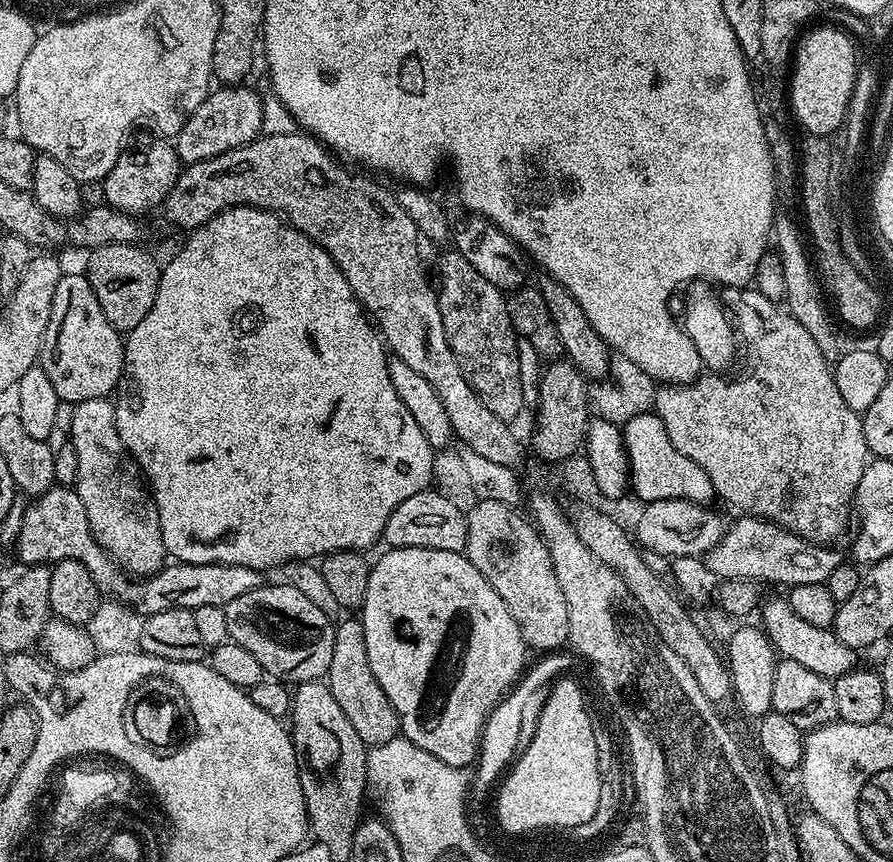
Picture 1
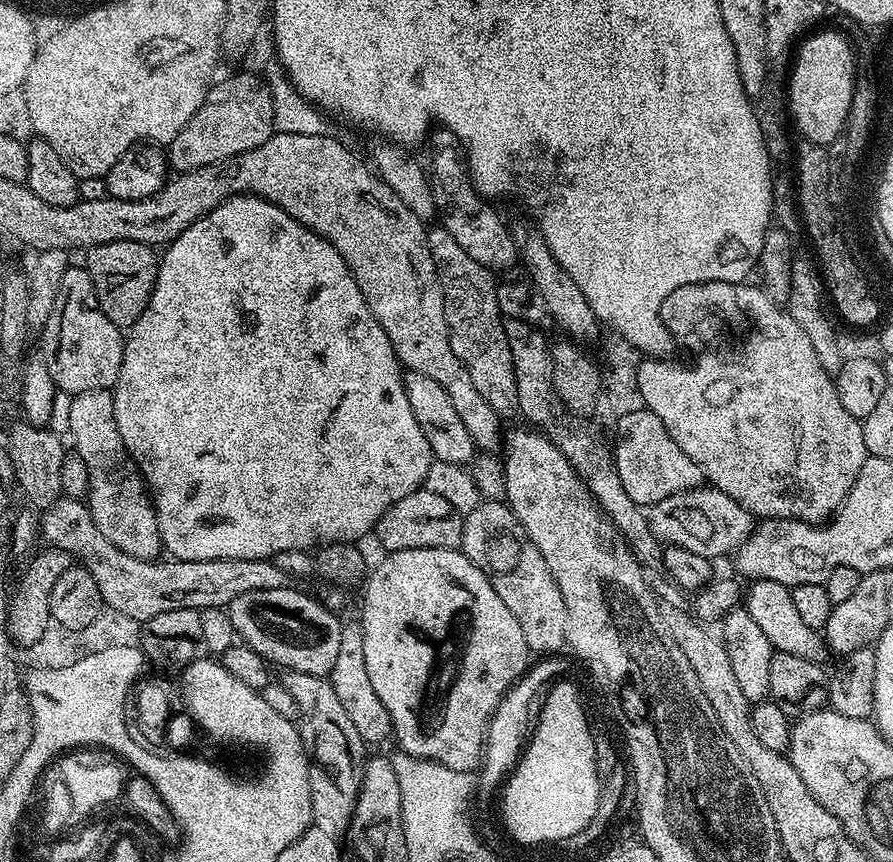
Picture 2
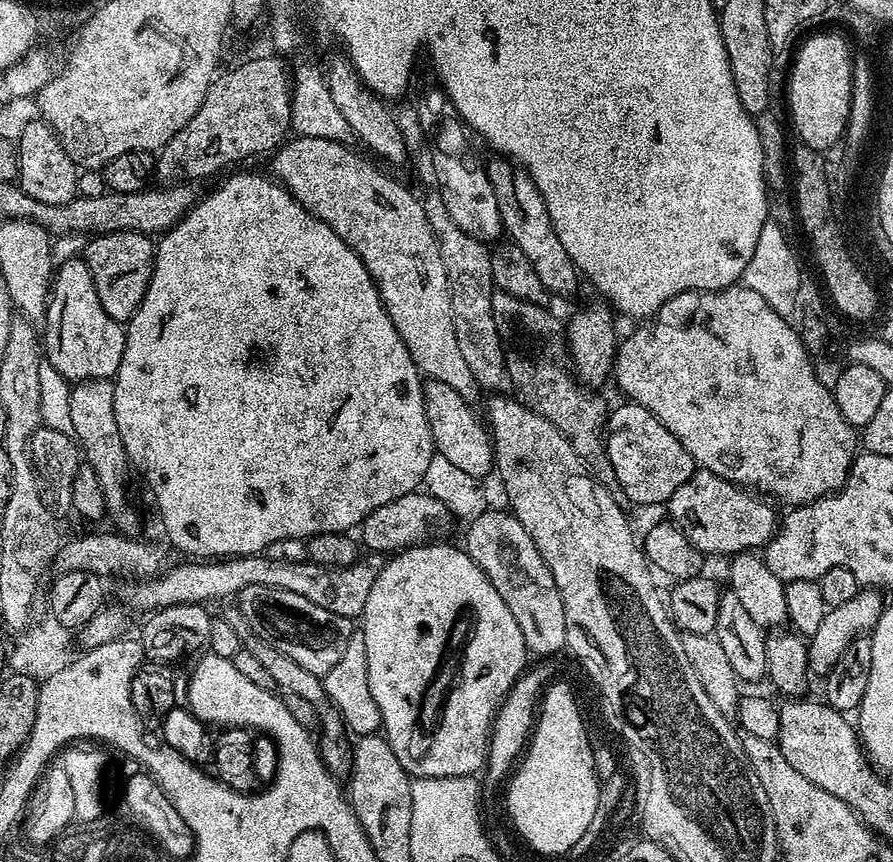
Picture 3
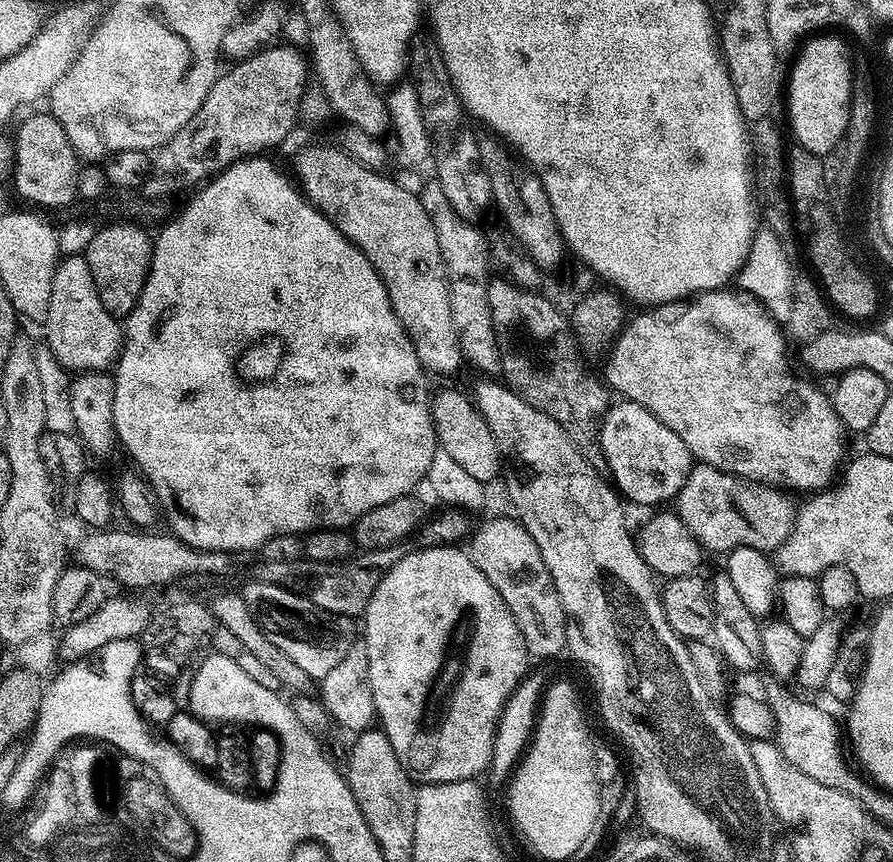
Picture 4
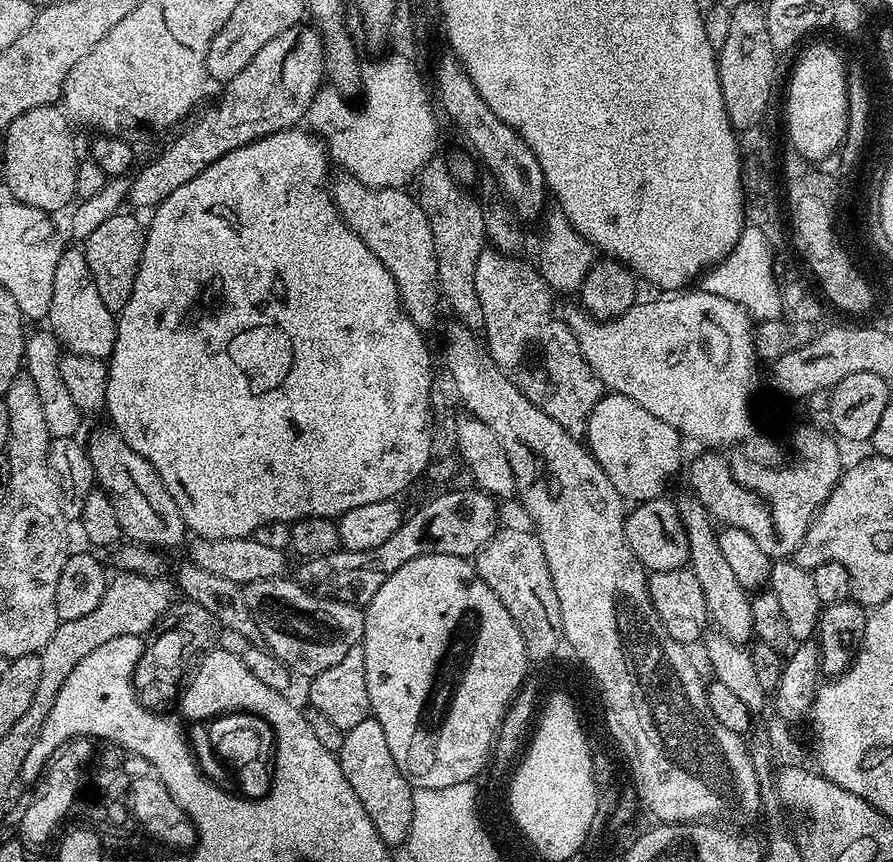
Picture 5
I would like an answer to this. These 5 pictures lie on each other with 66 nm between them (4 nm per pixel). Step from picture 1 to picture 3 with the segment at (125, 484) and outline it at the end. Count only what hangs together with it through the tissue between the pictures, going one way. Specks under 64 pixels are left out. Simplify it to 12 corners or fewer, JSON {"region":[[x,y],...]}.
{"region":[[114,383],[71,385],[74,439],[102,482],[107,519],[139,533]]}

